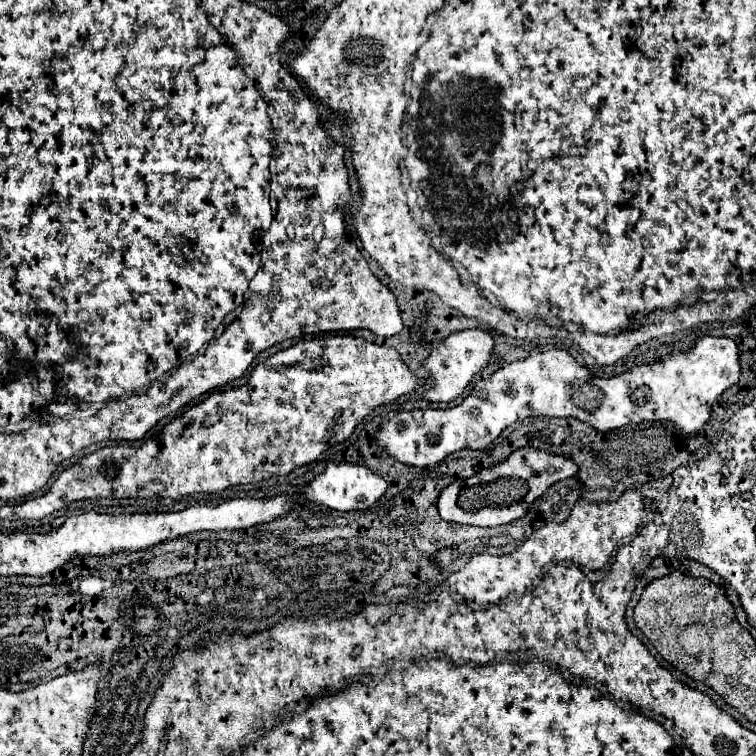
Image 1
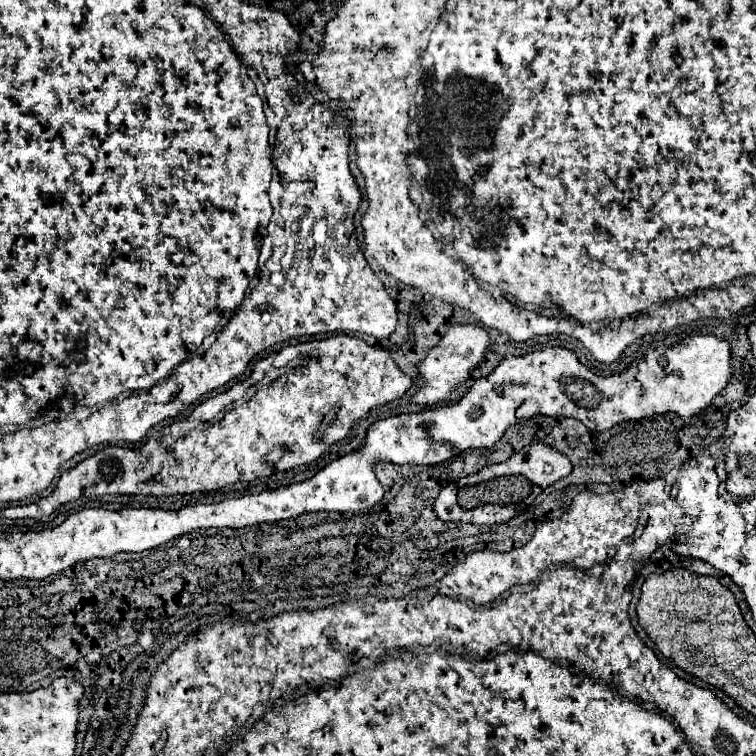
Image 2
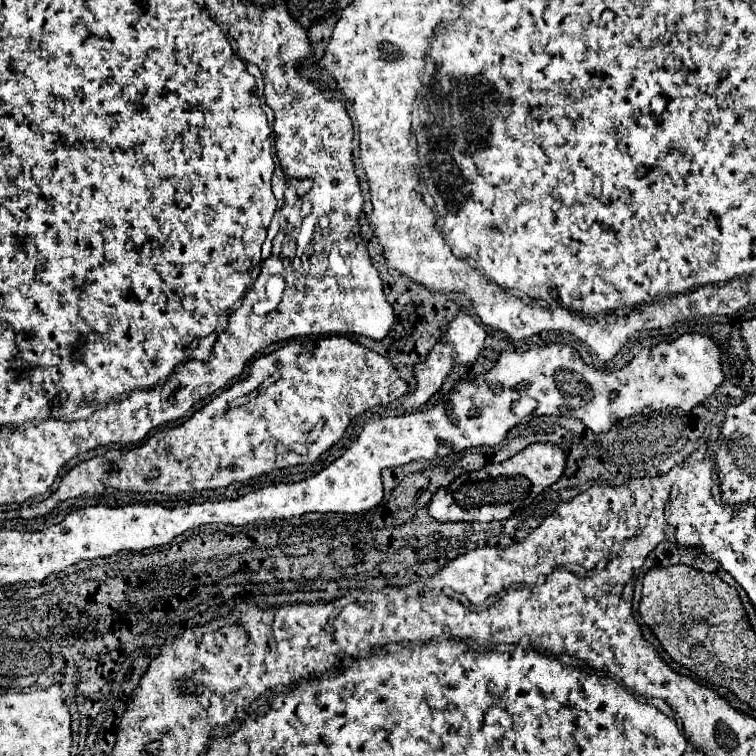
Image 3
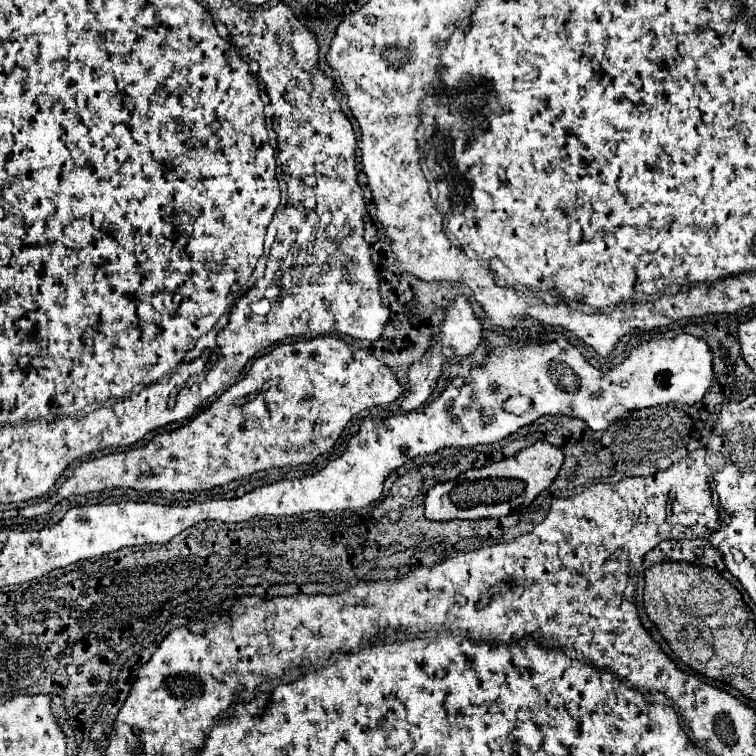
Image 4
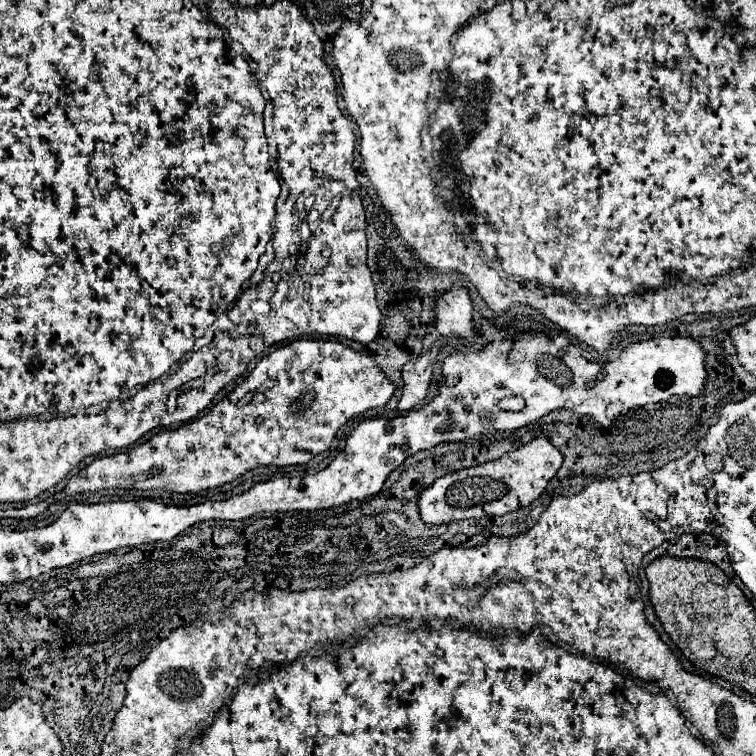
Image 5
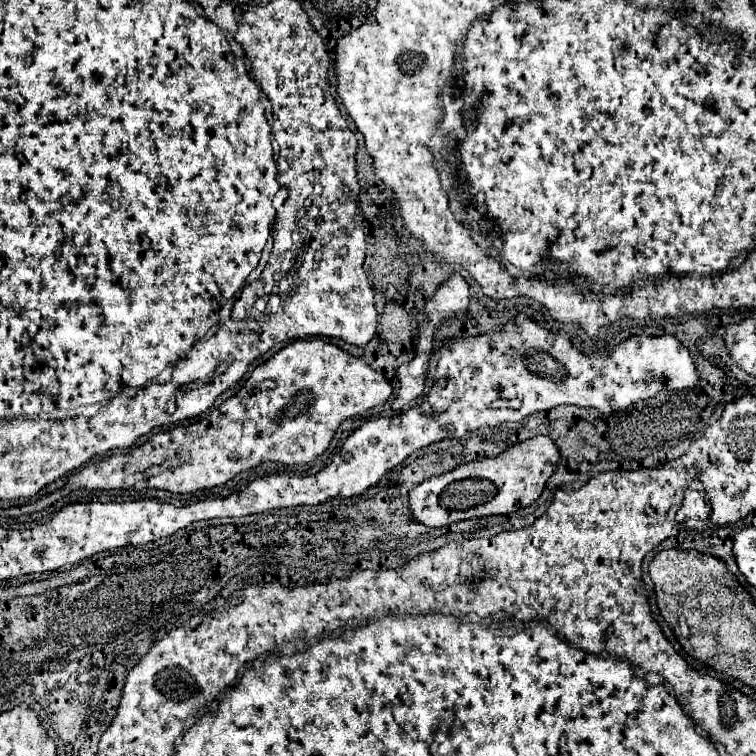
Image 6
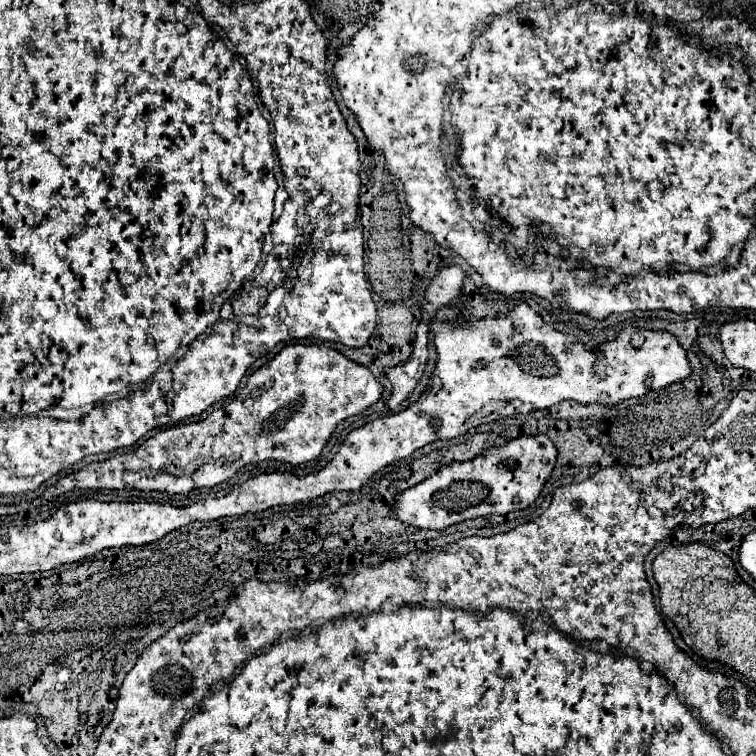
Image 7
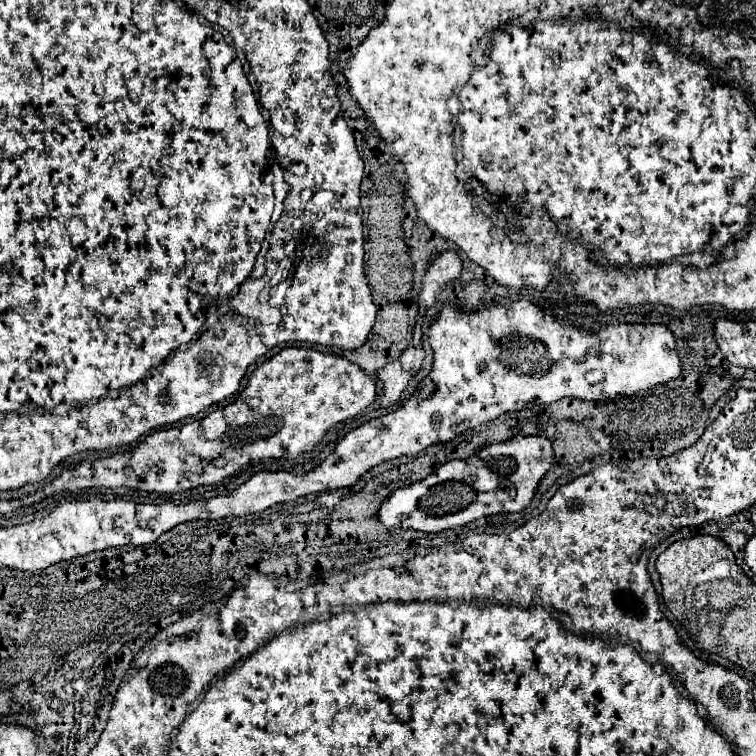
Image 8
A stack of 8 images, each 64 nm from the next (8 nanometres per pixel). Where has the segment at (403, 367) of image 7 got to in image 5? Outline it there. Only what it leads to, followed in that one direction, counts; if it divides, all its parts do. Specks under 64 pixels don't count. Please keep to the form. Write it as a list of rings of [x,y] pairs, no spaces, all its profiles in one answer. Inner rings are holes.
[[[414,362],[404,366],[404,372],[402,372],[404,392],[402,392],[402,398],[398,402],[400,412],[408,412],[408,410],[412,410],[412,408],[416,408],[424,402],[424,398],[428,394],[428,388],[430,388],[432,372],[434,372],[434,368],[426,368],[422,374],[418,374],[414,370]]]

